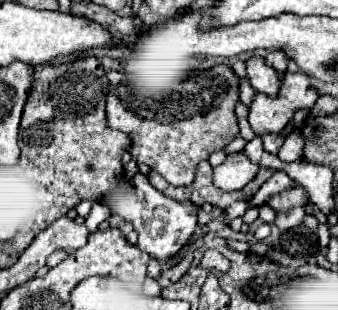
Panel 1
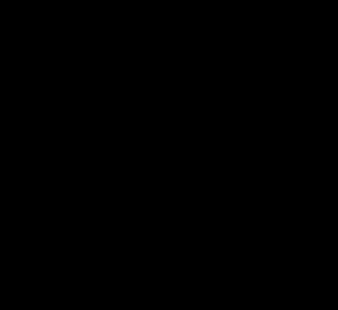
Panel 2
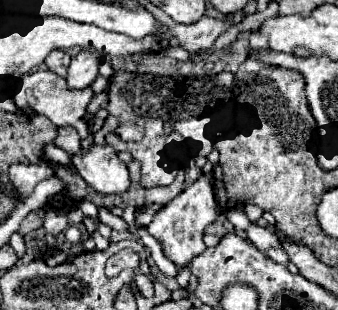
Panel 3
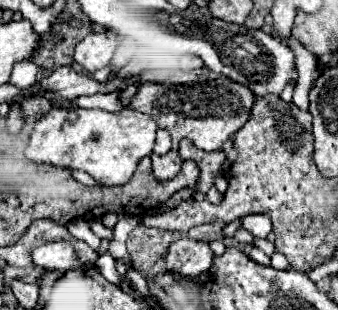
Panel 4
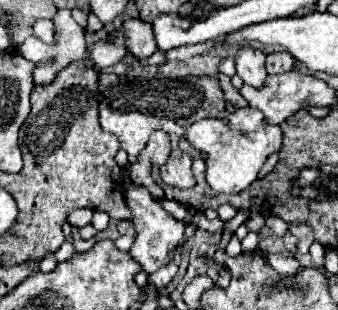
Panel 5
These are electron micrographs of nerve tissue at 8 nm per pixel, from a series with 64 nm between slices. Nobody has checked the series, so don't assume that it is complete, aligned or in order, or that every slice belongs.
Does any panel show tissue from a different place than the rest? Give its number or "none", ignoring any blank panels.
none

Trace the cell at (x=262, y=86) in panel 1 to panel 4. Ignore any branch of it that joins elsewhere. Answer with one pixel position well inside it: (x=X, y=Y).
(x=94, y=50)

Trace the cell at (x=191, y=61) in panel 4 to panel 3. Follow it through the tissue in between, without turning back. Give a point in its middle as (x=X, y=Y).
(x=201, y=36)

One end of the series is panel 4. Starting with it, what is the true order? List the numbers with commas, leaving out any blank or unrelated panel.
4, 5, 3, 1

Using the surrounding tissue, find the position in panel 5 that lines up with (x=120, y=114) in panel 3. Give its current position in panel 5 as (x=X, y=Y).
(x=217, y=114)

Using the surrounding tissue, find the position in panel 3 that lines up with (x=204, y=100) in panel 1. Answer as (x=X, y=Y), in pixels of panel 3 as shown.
(x=133, y=100)

